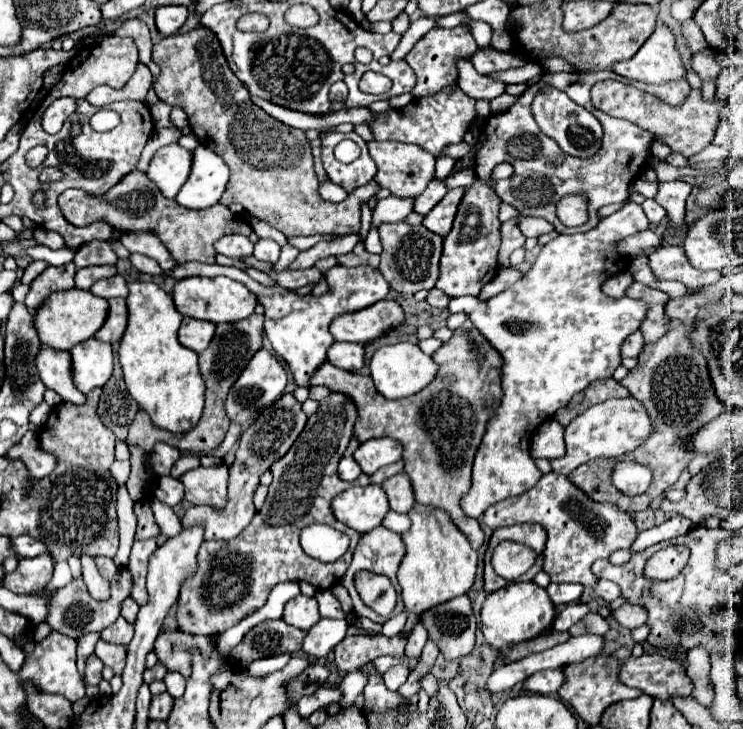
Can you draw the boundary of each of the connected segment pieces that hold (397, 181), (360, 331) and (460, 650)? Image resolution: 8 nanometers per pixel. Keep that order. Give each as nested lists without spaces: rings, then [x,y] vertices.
[[[368,141],[368,151],[378,167],[378,173],[374,177],[376,183],[388,189],[396,197],[418,197],[424,191],[424,187],[428,187],[430,179],[434,177],[436,157],[424,151],[422,147],[396,143],[396,141]]]
[[[380,301],[364,311],[344,313],[330,323],[330,333],[336,341],[354,341],[366,345],[374,339],[384,337],[390,329],[404,323],[402,307],[396,301]]]
[[[466,595],[424,611],[424,615],[418,615],[418,621],[424,623],[428,639],[438,645],[444,659],[460,659],[474,649],[476,619]]]

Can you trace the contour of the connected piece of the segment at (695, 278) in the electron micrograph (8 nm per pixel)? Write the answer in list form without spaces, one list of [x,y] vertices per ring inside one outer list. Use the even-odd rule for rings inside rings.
[[[664,245],[650,253],[650,269],[658,279],[674,279],[684,283],[688,289],[700,289],[704,285],[716,283],[722,275],[720,271],[698,271],[688,261],[680,247]]]

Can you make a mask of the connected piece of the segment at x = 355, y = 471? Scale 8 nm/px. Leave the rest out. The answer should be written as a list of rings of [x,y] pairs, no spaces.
[[[342,457],[338,463],[338,475],[344,481],[354,481],[360,475],[360,465],[354,461],[354,457]]]

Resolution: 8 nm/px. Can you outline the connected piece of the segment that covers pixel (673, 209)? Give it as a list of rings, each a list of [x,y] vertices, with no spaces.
[[[672,181],[672,183],[660,183],[658,195],[654,197],[656,203],[660,203],[668,211],[668,229],[678,229],[684,221],[684,203],[690,195],[692,185],[684,181]]]

